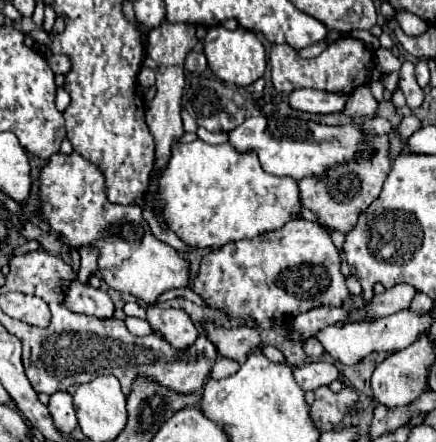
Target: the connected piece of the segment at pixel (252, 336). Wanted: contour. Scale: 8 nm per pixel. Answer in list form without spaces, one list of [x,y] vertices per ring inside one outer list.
[[[203,321],[203,327],[205,327],[205,333],[211,339],[211,343],[215,343],[219,355],[235,359],[239,363],[245,361],[247,353],[253,347],[261,345],[257,329],[247,327],[247,325],[241,325],[241,327],[221,327],[221,325],[215,325],[211,321]]]

